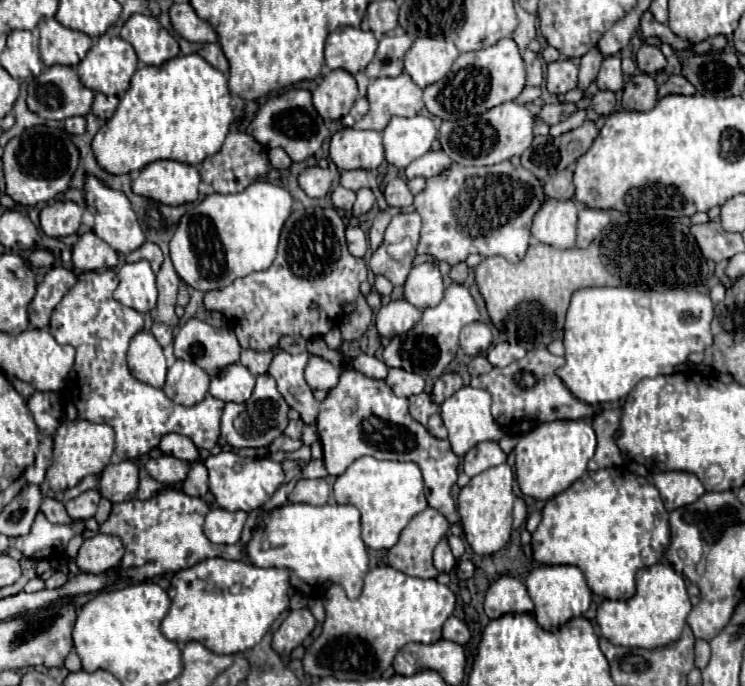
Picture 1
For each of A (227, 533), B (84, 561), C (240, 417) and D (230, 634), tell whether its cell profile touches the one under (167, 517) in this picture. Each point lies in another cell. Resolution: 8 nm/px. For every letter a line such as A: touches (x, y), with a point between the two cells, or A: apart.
A: touches (218, 543)
B: touches (119, 539)
C: apart
D: touches (206, 559)

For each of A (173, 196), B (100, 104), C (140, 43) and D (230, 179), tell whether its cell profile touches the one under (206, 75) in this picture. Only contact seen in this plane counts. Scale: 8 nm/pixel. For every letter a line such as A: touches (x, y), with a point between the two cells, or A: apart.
A: touches (167, 159)
B: touches (114, 111)
C: touches (161, 64)
D: touches (221, 144)

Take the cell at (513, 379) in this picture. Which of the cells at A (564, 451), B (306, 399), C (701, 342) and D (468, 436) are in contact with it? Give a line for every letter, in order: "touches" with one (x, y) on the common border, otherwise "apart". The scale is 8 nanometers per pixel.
A: touches (551, 421)
B: apart
C: touches (569, 388)
D: touches (490, 406)

